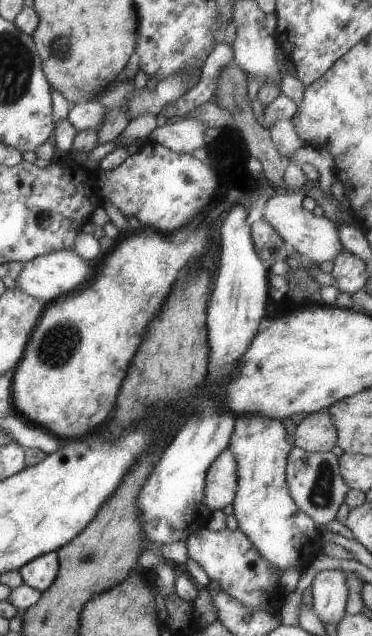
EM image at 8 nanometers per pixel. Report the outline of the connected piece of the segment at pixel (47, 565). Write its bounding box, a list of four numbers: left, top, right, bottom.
[17,551,58,590]

